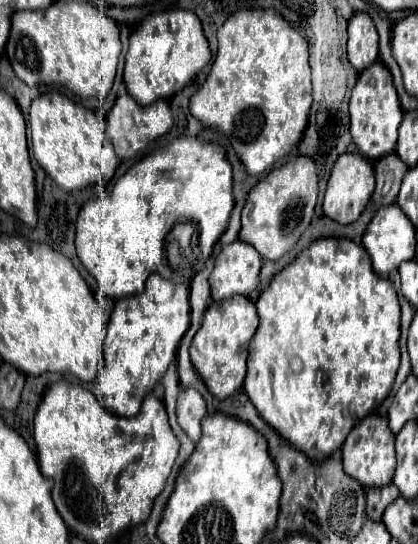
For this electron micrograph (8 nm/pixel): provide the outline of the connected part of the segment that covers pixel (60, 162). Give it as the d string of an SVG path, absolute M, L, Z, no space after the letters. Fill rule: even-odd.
M57 91L43 93L31 103L29 111L31 143L37 163L51 175L63 191L85 189L101 179L111 179L119 165L105 125L97 115Z

